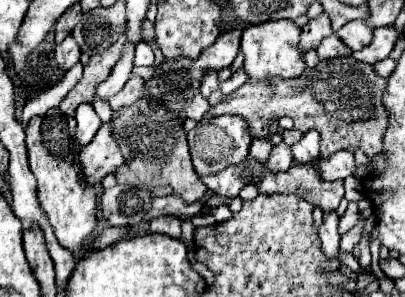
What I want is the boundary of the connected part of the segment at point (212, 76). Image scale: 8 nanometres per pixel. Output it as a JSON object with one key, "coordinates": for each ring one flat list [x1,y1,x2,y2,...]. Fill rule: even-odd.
{"coordinates":[[210,70,210,72,206,72,206,74,204,74,204,80,202,80,202,86,200,86,200,92,202,92,202,96,204,96,204,98,208,98,208,96,210,96,210,92,212,92,212,90,216,90,216,88,220,88,218,74,216,74,214,70]]}

